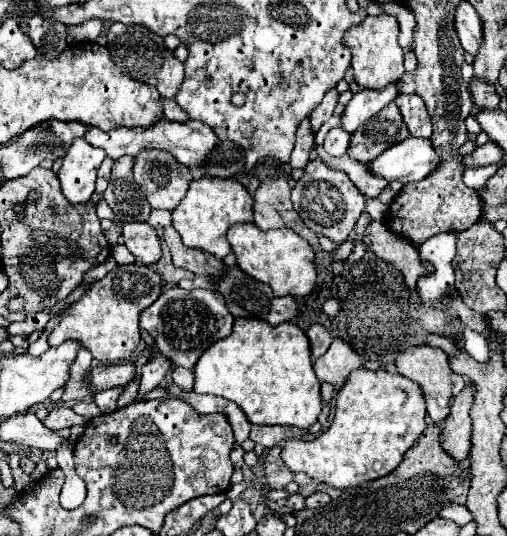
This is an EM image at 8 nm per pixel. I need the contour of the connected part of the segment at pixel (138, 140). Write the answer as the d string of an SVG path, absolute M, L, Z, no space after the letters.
M168 119L158 121L156 125L148 127L148 129L126 129L126 127L118 127L112 129L110 133L102 133L96 127L88 127L84 141L100 147L106 151L108 157L118 159L122 155L138 155L142 149L166 149L170 151L182 165L194 169L194 167L202 167L202 161L206 161L206 157L210 157L210 153L214 151L214 145L218 145L218 135L202 121L186 121L186 123L174 123Z

